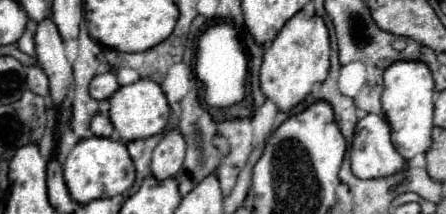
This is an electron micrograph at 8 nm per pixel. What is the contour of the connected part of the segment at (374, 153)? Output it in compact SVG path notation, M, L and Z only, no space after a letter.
M372 113L356 125L350 161L352 173L360 179L390 177L406 167L406 159L390 143L388 121Z

